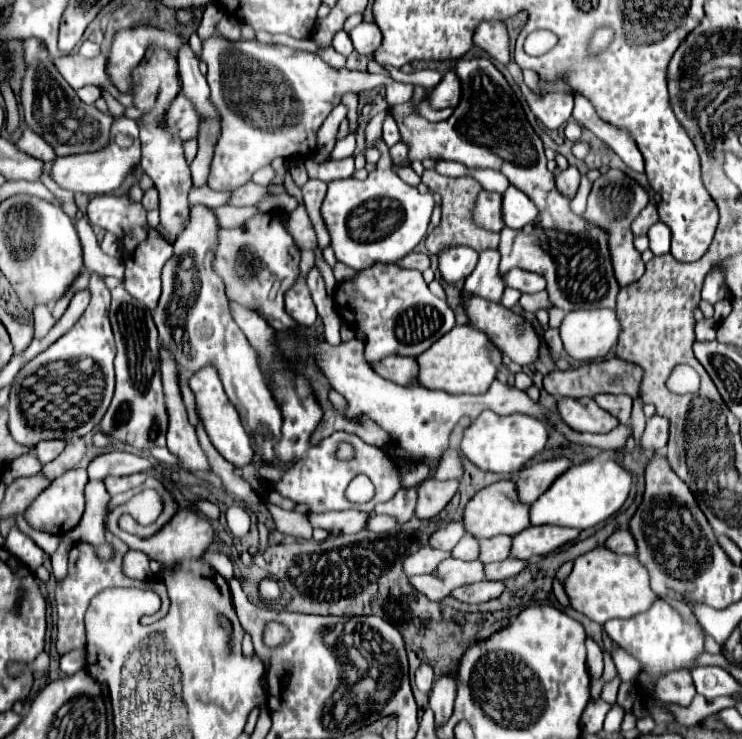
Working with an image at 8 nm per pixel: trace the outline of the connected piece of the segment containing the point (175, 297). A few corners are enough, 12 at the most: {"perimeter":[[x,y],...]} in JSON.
{"perimeter":[[204,205],[162,269],[154,323],[196,373],[212,363],[252,437],[278,465],[282,413],[212,271]]}

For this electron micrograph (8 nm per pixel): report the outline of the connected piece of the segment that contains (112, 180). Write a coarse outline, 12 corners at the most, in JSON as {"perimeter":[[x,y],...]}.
{"perimeter":[[118,117],[110,145],[58,157],[52,179],[74,193],[116,191],[140,165],[134,119]]}

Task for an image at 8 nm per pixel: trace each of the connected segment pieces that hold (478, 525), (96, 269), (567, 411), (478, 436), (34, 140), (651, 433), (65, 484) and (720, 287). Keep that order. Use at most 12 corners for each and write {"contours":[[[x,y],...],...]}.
{"contours":[[[514,479],[480,489],[464,509],[478,539],[518,535],[530,505]],[[88,219],[76,221],[84,267],[124,279],[124,263],[102,253]],[[592,397],[560,399],[574,431],[610,433],[620,425]],[[484,411],[462,453],[484,471],[518,473],[546,449],[548,425]],[[26,129],[16,145],[36,159],[54,161],[52,145]],[[668,417],[646,421],[642,447],[662,451],[668,443]],[[70,469],[26,509],[32,527],[60,535],[84,513],[86,469]],[[710,271],[702,299],[712,305],[726,297],[726,283],[720,271]]]}

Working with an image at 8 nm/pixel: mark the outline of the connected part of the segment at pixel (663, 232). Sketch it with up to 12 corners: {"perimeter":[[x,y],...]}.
{"perimeter":[[664,223],[648,229],[650,251],[670,253],[670,229]]}

